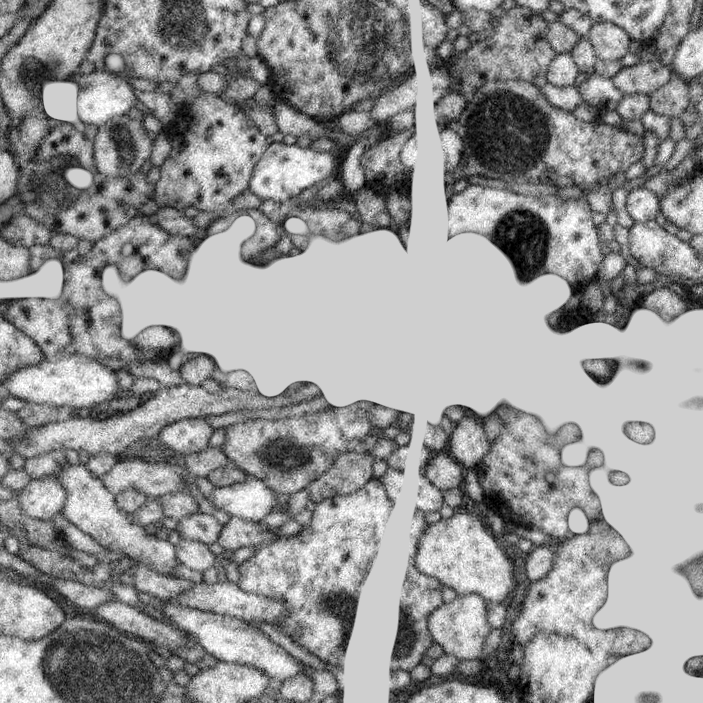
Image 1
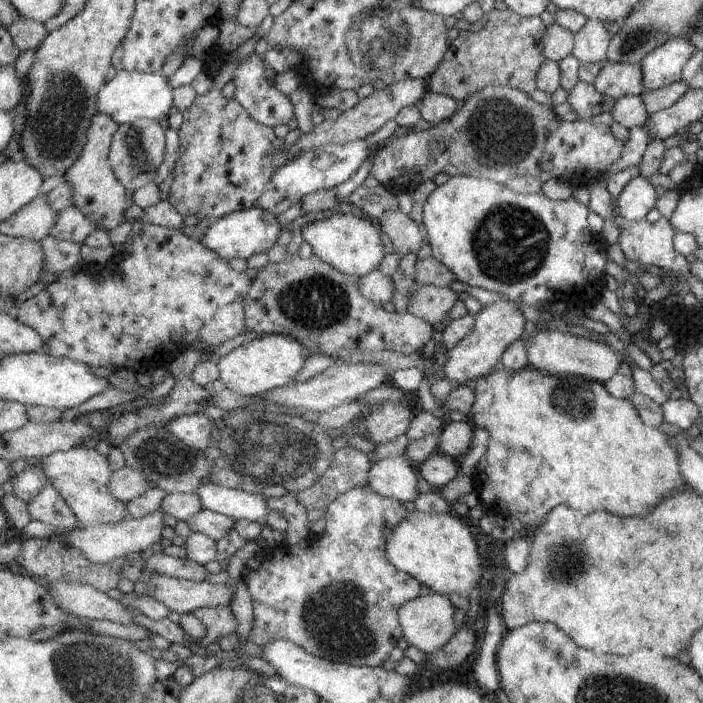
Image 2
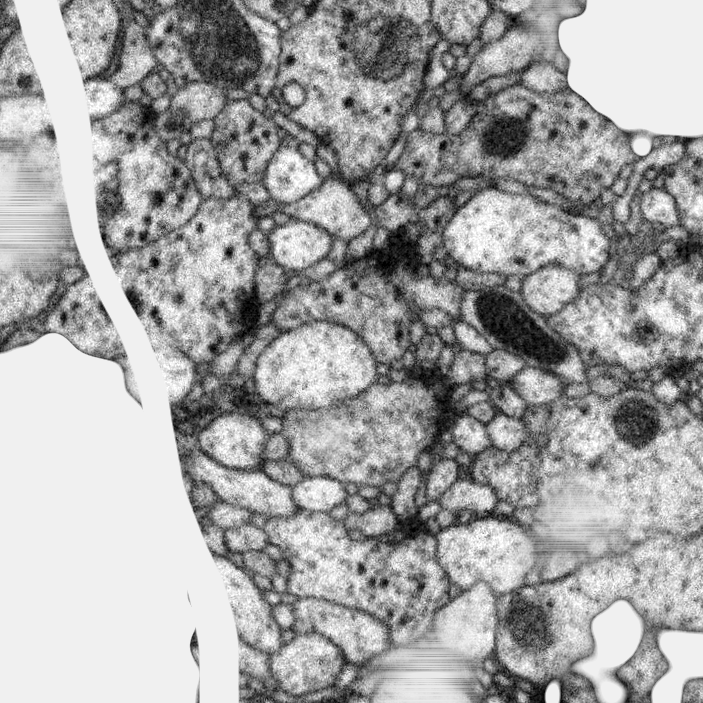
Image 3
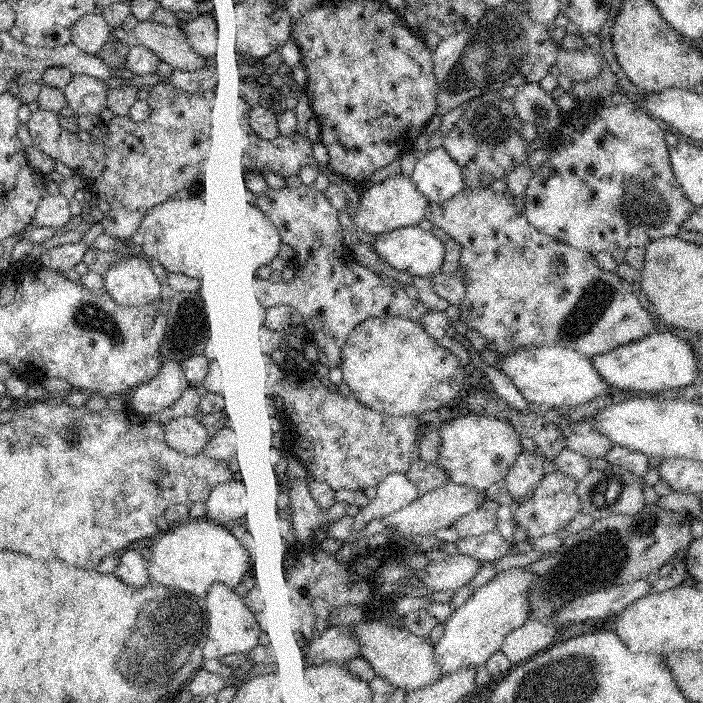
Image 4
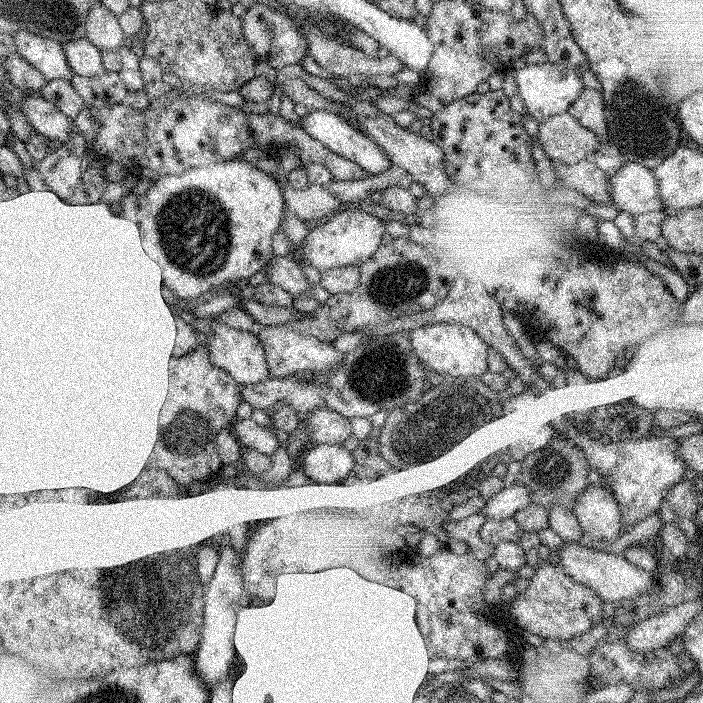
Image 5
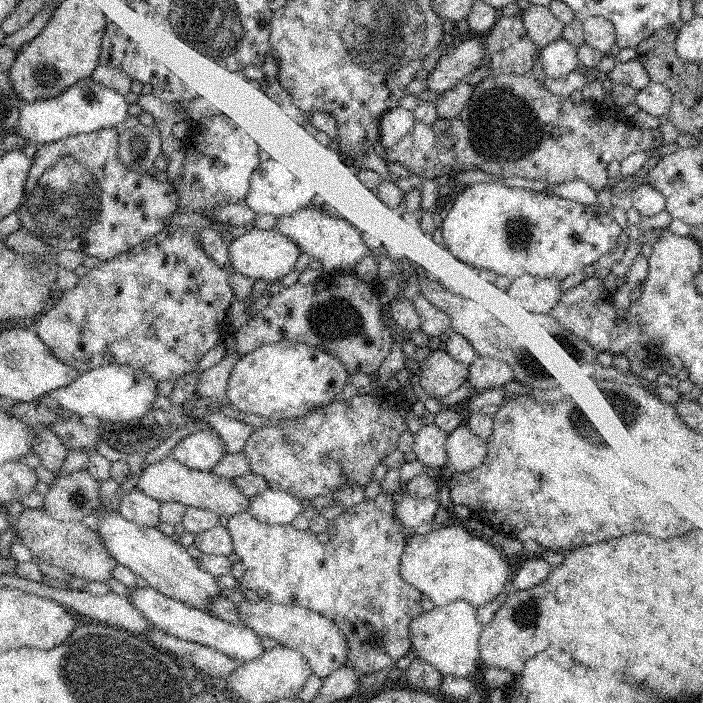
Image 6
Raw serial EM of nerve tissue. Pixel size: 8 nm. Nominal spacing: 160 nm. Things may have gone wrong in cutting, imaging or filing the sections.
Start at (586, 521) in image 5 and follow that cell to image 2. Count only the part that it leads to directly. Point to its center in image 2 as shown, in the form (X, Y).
(129, 483)

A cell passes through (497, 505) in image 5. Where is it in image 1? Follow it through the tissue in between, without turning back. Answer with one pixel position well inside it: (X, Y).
(253, 500)

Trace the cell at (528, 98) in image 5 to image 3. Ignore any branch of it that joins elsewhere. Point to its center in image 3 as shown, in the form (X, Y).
(27, 115)

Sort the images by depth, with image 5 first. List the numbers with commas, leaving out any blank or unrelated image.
5, 2, 1, 6, 3, 4

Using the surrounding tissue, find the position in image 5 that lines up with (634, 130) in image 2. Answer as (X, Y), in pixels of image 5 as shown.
(63, 110)

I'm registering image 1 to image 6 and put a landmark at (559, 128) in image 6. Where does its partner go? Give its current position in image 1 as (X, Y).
(561, 136)

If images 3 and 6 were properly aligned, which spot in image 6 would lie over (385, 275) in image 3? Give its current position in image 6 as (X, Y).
(374, 285)

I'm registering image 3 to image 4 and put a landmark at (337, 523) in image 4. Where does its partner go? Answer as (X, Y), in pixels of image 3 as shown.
(391, 520)

